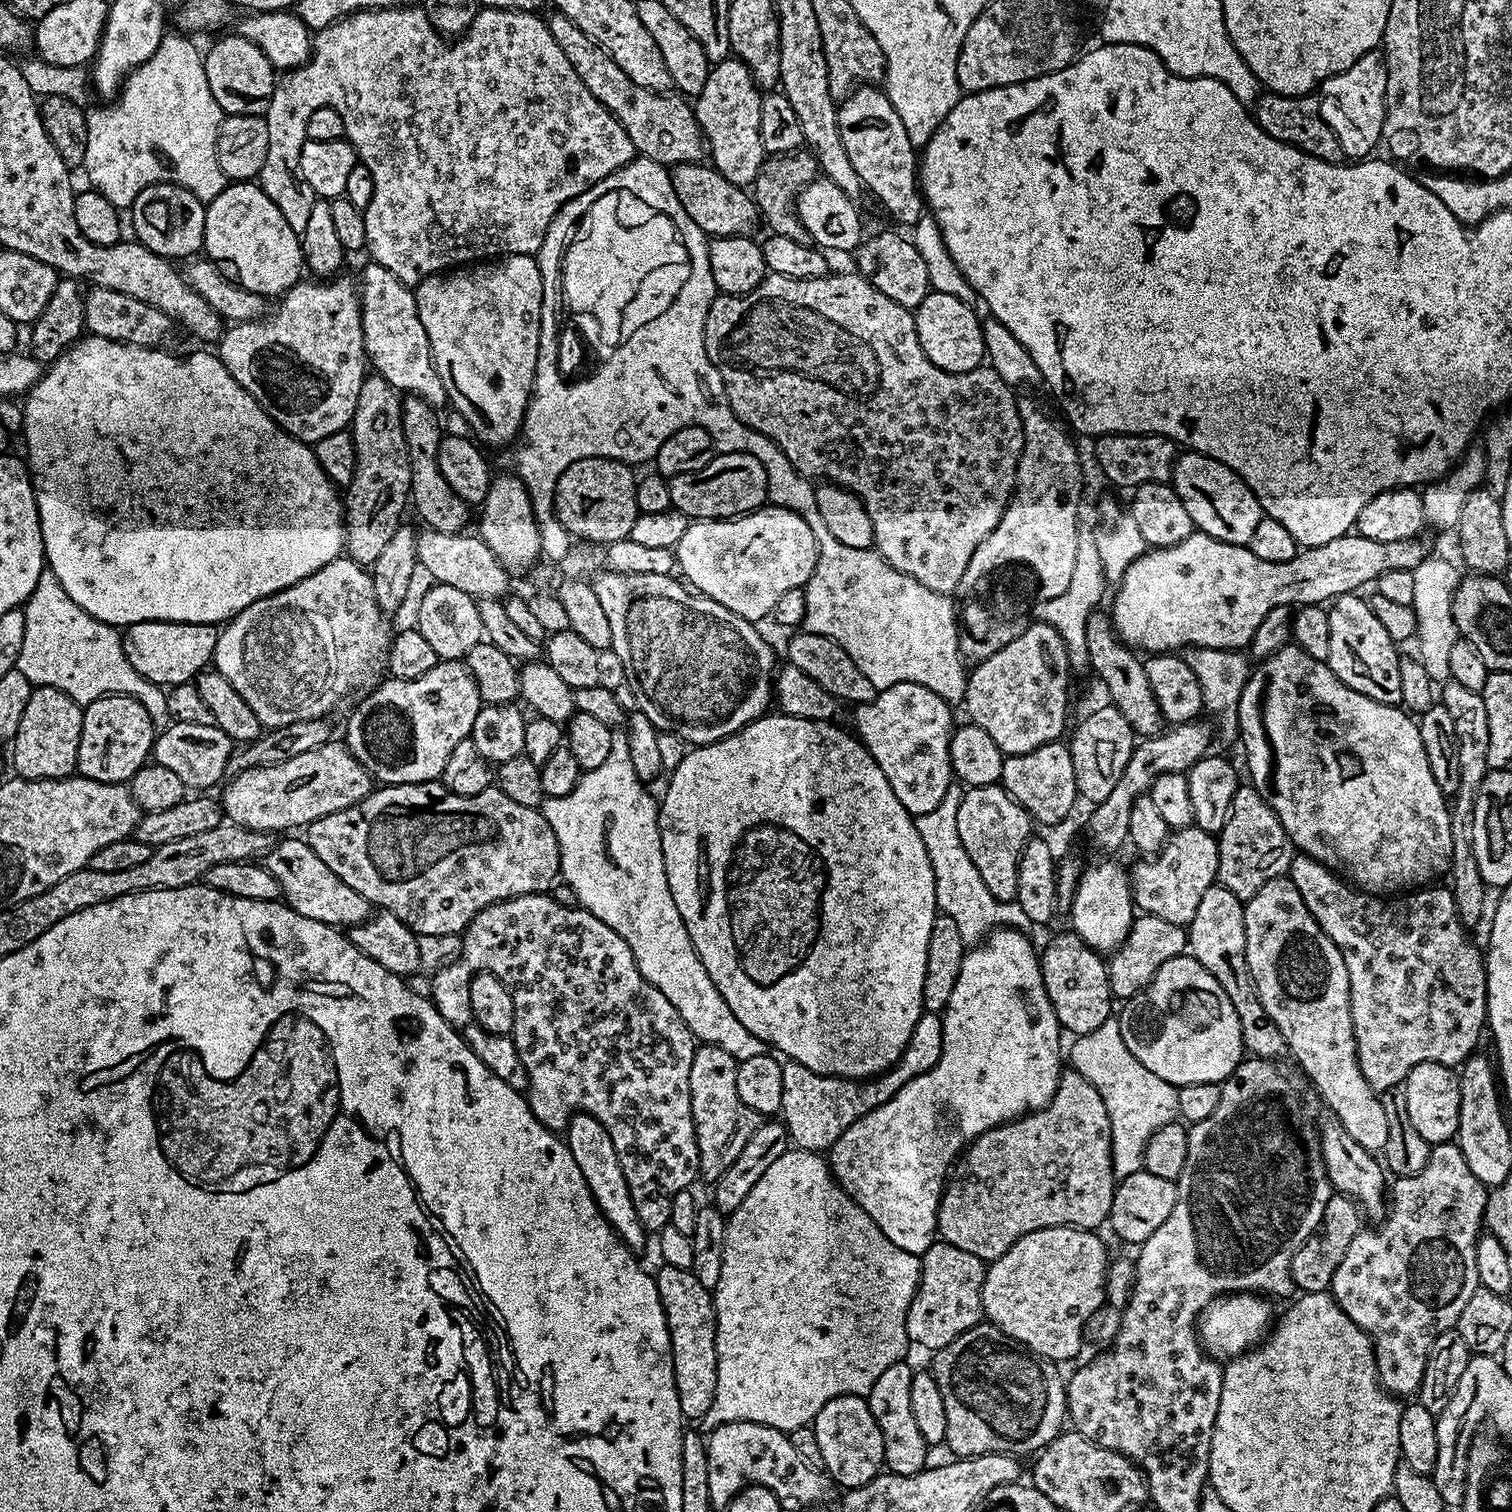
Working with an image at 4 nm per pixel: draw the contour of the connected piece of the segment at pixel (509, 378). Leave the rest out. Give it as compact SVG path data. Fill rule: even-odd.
M535 255L531 256L502 256L487 262L477 263L467 270L456 270L451 274L437 274L427 276L421 284L415 285L416 305L418 318L422 318L422 326L426 326L426 338L430 338L432 361L438 370L438 378L442 378L442 386L446 386L448 404L453 408L455 415L467 422L471 435L481 445L508 444L517 439L524 422L524 415L532 397L532 387L536 377L536 363L538 362L538 342L540 341L540 307L542 306L542 274L540 261Z

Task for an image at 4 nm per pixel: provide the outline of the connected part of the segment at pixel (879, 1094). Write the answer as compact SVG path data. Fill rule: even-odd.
M921 1012L899 1062L888 1071L867 1080L847 1080L841 1076L818 1074L814 1070L806 1070L806 1066L798 1062L788 1060L782 1067L782 1106L779 1115L782 1123L788 1127L789 1141L806 1152L827 1153L834 1142L838 1142L838 1138L842 1138L842 1134L846 1134L854 1122L858 1122L858 1118L890 1102L890 1098L894 1098L894 1094L898 1094L906 1082L918 1078L918 1074L926 1074L926 1070L936 1065L942 1054L943 1029L941 1013Z

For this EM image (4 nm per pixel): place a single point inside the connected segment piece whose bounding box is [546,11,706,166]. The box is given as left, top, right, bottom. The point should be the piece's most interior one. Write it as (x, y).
(663, 127)

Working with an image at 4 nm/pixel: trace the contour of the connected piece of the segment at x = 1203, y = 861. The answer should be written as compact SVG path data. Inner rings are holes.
M1195 826L1177 828L1169 835L1161 852L1139 862L1141 864L1130 872L1135 907L1149 916L1187 926L1194 918L1194 910L1198 910L1198 902L1202 902L1202 894L1217 883L1218 839L1213 833Z

